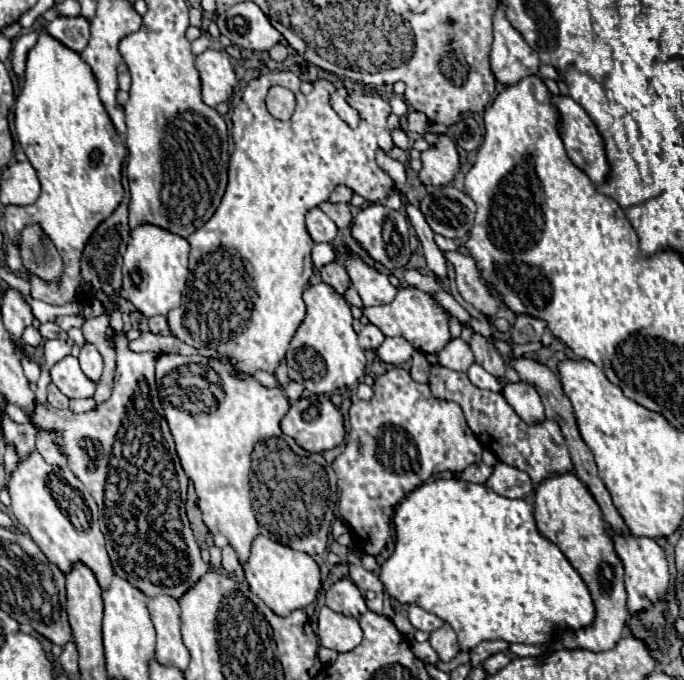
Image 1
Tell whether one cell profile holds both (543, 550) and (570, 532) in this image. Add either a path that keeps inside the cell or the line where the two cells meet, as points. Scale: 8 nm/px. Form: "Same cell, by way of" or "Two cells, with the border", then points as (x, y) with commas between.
Two cells, with the border (532, 498), (534, 504), (533, 514), (540, 535), (554, 543), (566, 556), (570, 565), (580, 574), (592, 596), (595, 612)

